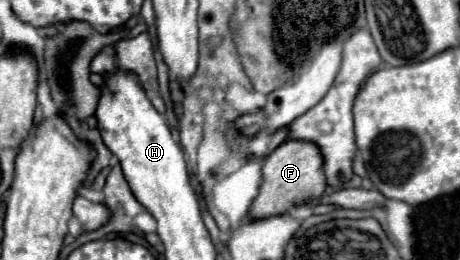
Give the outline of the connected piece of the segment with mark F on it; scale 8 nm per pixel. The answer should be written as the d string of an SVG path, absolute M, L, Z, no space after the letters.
M288 140L282 146L278 146L264 162L262 176L264 184L260 188L260 194L256 196L250 218L264 218L274 214L288 212L290 206L300 204L300 200L308 200L308 196L322 196L326 192L326 174L324 174L324 156L320 148L312 142L304 140Z

